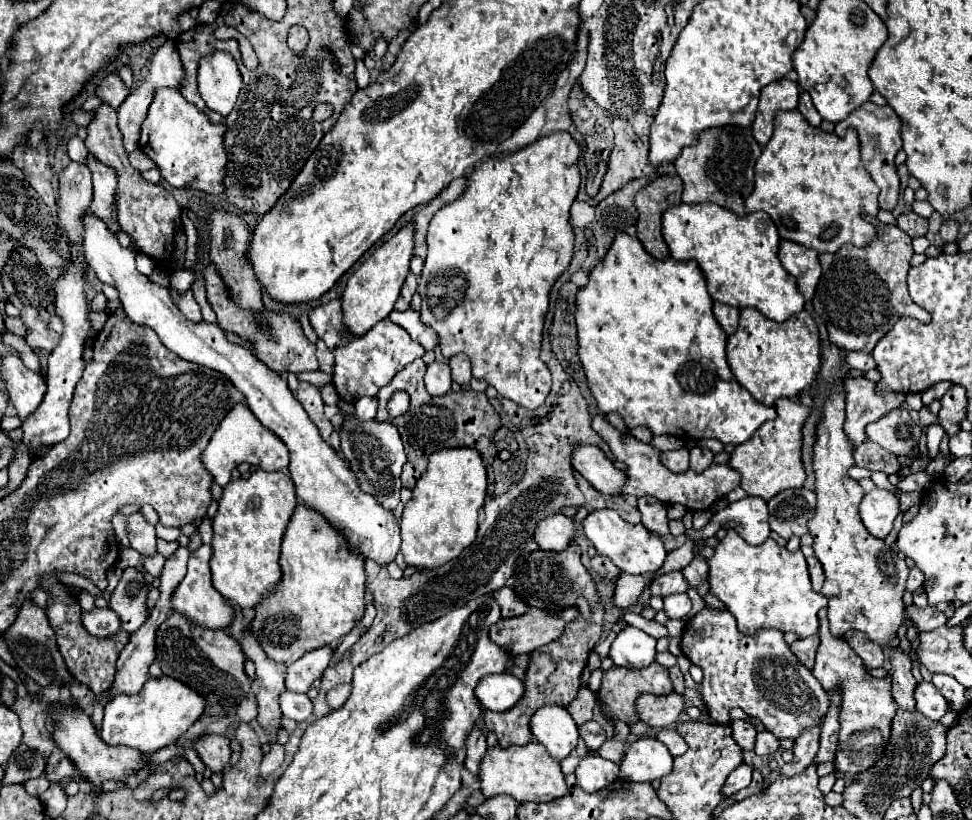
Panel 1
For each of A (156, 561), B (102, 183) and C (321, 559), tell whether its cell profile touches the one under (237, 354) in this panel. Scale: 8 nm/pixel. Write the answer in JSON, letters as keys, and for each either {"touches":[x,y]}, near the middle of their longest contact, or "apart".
{"A":"apart","B":{"touches":[103,222]},"C":{"touches":[335,528]}}

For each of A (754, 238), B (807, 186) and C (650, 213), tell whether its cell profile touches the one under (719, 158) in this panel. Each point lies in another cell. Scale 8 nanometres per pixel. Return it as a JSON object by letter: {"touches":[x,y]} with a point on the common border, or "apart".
{"A":{"touches":[715,204]},"B":{"touches":[754,179]},"C":{"touches":[682,186]}}

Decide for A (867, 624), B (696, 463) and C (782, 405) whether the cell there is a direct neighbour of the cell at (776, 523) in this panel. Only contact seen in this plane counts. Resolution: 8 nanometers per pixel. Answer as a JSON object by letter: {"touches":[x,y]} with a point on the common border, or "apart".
{"A":{"touches":[814,511]},"B":"apart","C":{"touches":[784,490]}}

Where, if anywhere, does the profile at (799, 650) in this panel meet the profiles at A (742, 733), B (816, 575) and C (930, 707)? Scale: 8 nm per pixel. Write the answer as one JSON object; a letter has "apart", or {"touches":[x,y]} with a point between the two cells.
{"A":"apart","B":"apart","C":"apart"}

